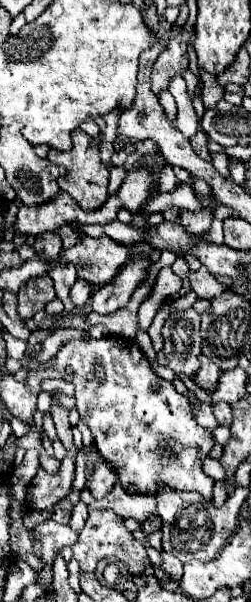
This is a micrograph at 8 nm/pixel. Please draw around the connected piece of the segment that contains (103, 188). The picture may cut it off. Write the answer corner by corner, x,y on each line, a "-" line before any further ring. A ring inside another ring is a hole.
80,128
71,134
73,147
68,152
52,151
56,157
52,157
54,163
62,163
64,167
70,169
68,175
58,179
58,185
64,193
68,193
84,211
94,211
98,209
106,199
108,199
108,167
100,159
100,147
98,141
92,139
-
80,167
80,169
78,169

